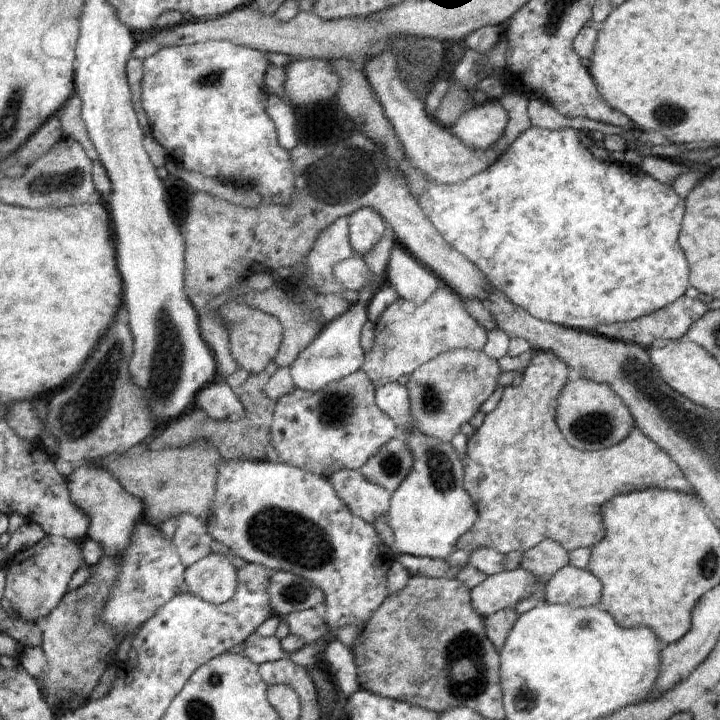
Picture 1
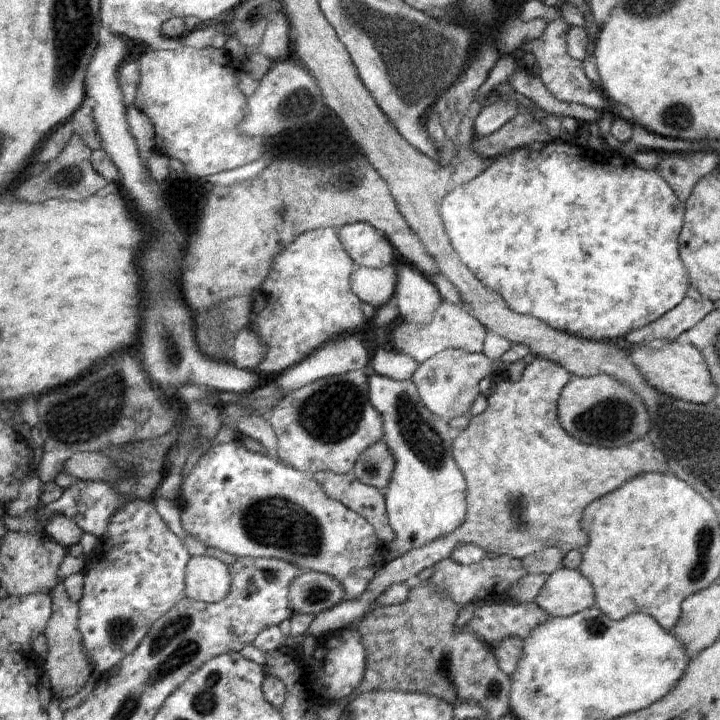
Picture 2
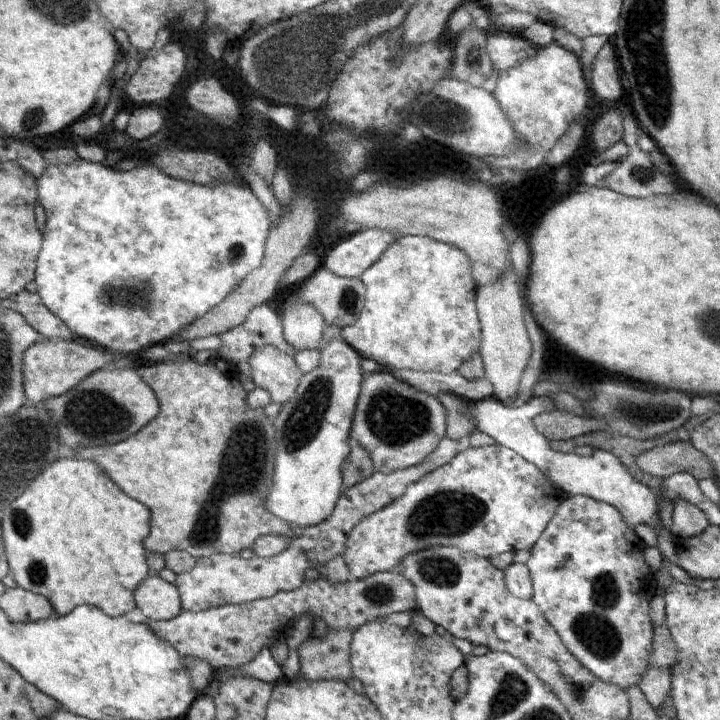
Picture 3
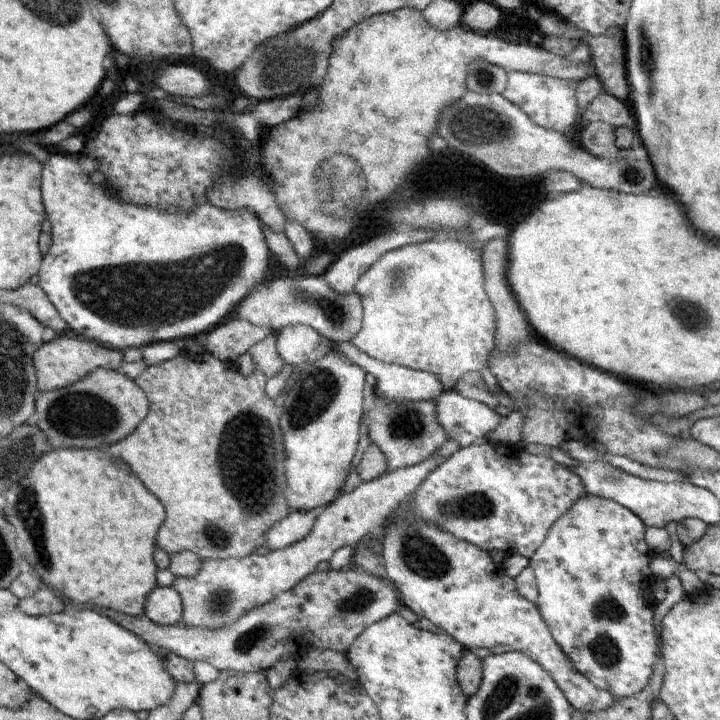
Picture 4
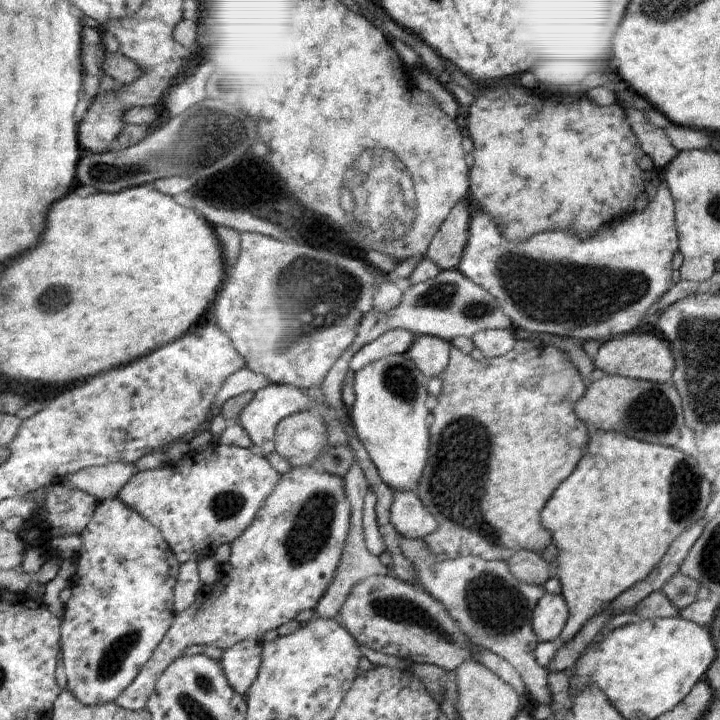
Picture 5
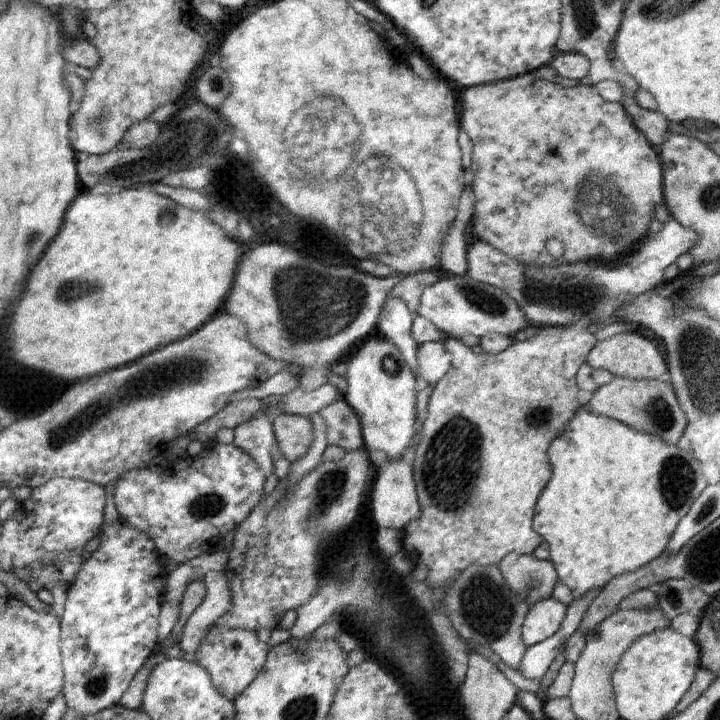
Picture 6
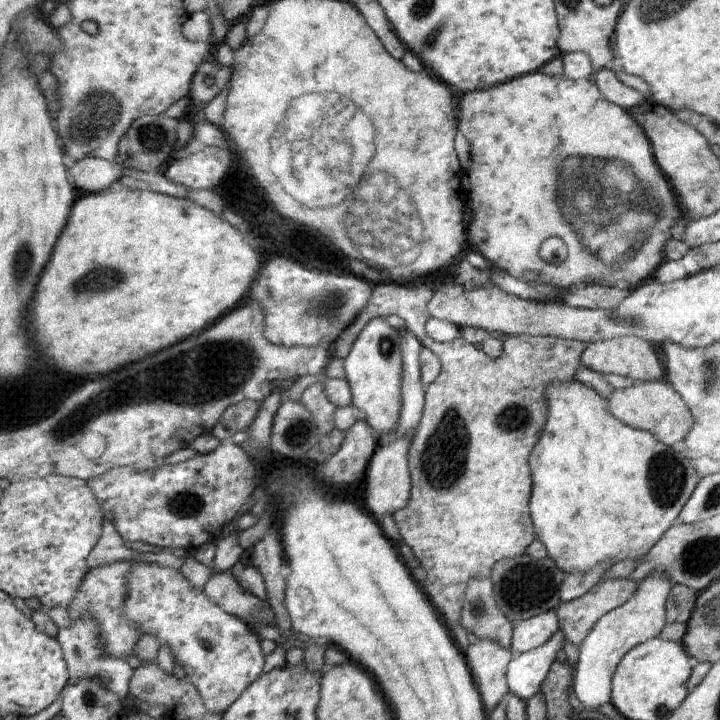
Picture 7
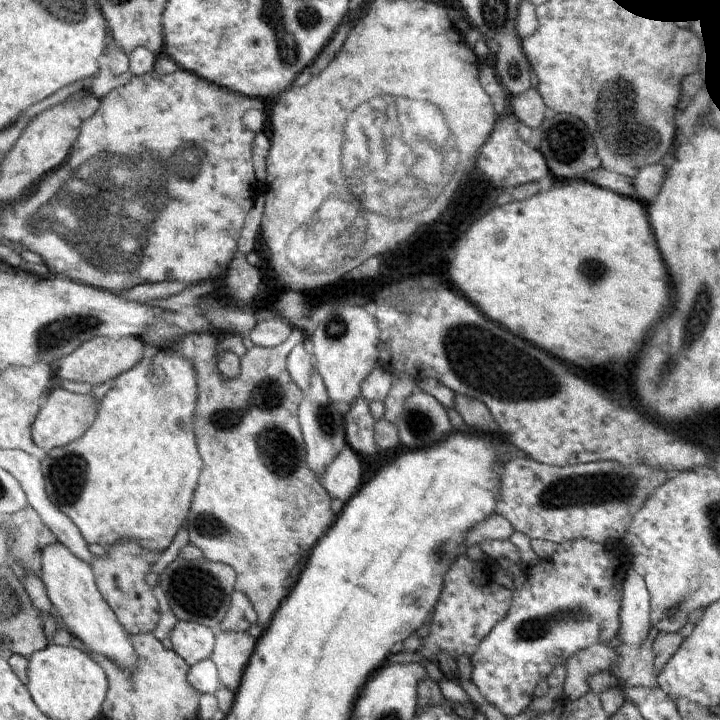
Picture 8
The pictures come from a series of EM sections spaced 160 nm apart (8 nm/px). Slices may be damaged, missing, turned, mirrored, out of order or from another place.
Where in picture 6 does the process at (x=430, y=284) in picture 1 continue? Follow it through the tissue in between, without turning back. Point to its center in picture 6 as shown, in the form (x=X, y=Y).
(x=434, y=362)

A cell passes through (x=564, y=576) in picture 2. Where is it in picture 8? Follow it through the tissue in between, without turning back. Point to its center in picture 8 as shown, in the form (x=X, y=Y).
(x=191, y=642)

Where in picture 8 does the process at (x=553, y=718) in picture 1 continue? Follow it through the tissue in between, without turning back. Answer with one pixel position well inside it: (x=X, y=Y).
(x=65, y=684)

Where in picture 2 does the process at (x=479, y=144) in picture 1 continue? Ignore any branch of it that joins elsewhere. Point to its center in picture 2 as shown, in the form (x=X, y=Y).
(x=492, y=119)

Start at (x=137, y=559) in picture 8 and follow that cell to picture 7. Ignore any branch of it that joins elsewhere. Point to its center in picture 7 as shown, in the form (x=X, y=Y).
(x=577, y=617)

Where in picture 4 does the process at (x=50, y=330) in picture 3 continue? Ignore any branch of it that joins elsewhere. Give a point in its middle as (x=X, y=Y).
(x=29, y=297)

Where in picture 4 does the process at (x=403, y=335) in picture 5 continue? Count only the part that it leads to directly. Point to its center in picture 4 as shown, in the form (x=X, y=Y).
(x=395, y=383)

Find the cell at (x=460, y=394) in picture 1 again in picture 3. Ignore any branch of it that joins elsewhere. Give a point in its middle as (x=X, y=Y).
(x=274, y=371)

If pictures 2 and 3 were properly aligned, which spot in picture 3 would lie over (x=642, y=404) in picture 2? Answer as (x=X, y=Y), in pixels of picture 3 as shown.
(x=77, y=404)

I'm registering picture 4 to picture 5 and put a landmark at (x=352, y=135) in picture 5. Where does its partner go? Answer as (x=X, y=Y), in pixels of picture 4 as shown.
(x=367, y=135)

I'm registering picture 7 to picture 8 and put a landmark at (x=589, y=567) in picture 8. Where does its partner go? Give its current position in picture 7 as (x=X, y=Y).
(x=130, y=567)

